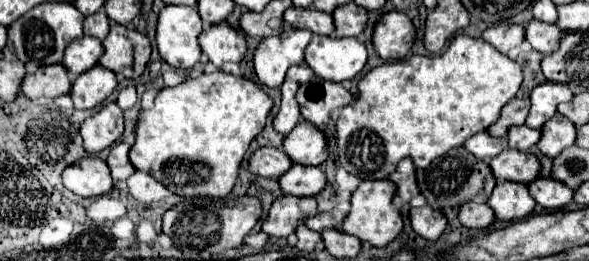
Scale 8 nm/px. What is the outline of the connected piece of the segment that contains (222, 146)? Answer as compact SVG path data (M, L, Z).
M222 70L188 78L174 88L162 88L156 96L154 108L140 112L136 142L130 150L130 162L136 166L136 170L152 174L174 194L224 198L232 192L244 154L250 148L250 142L262 132L272 106L272 98L258 84Z

